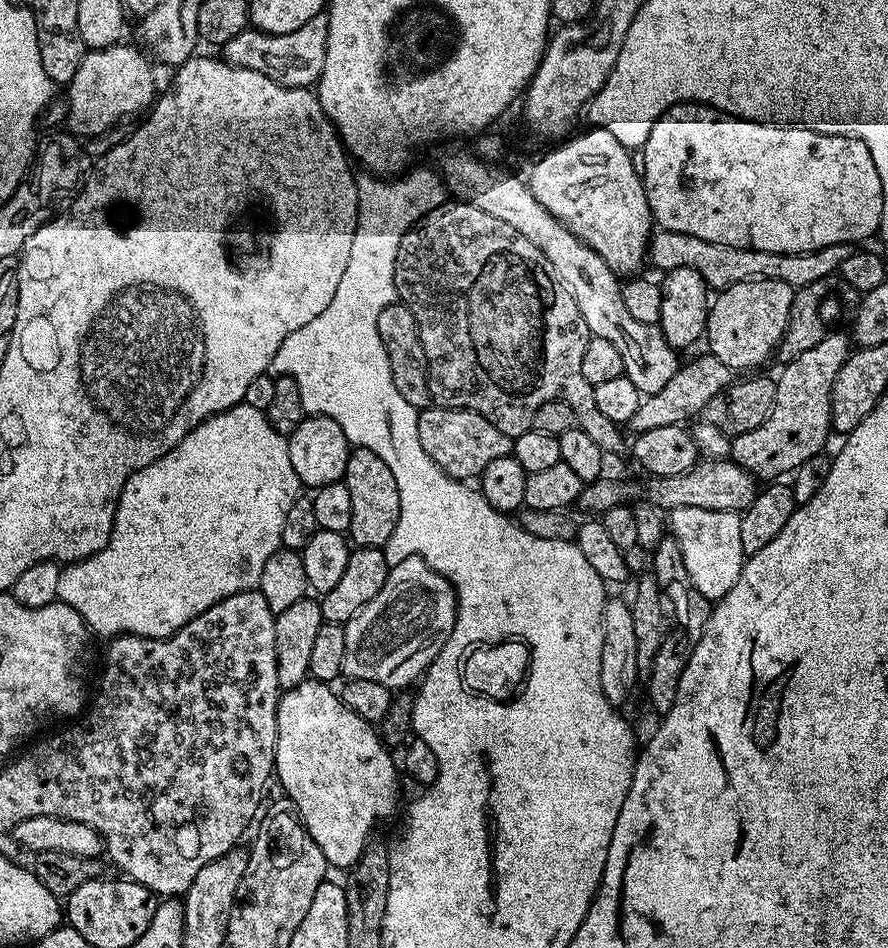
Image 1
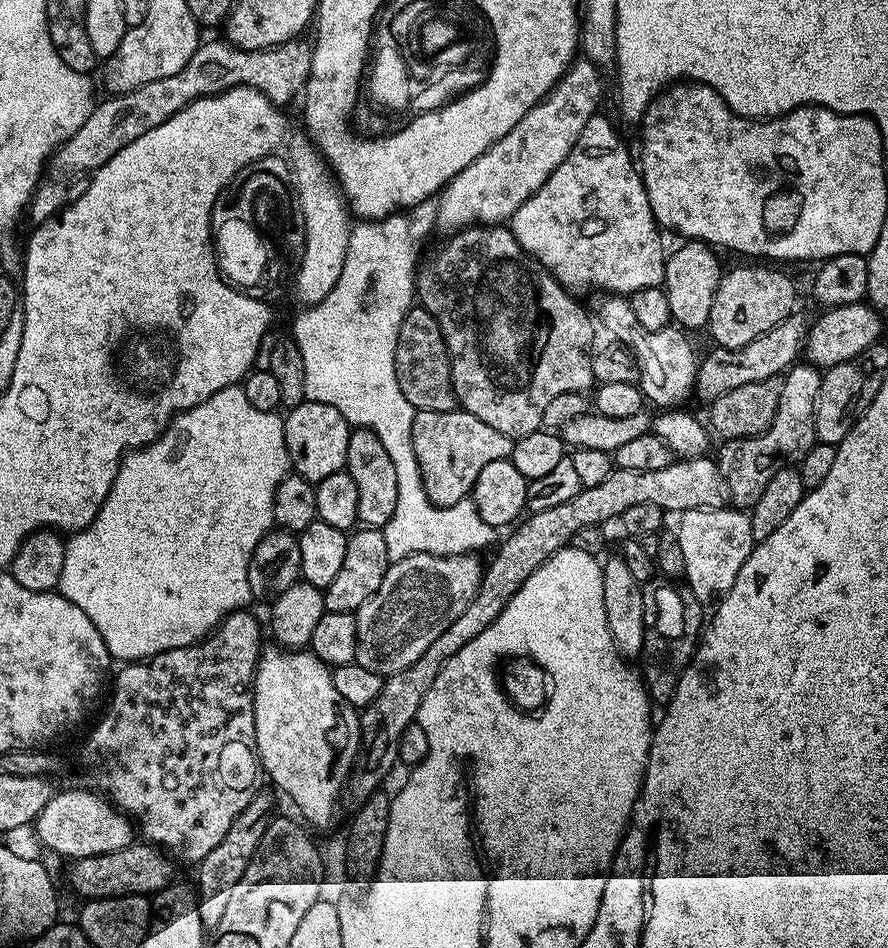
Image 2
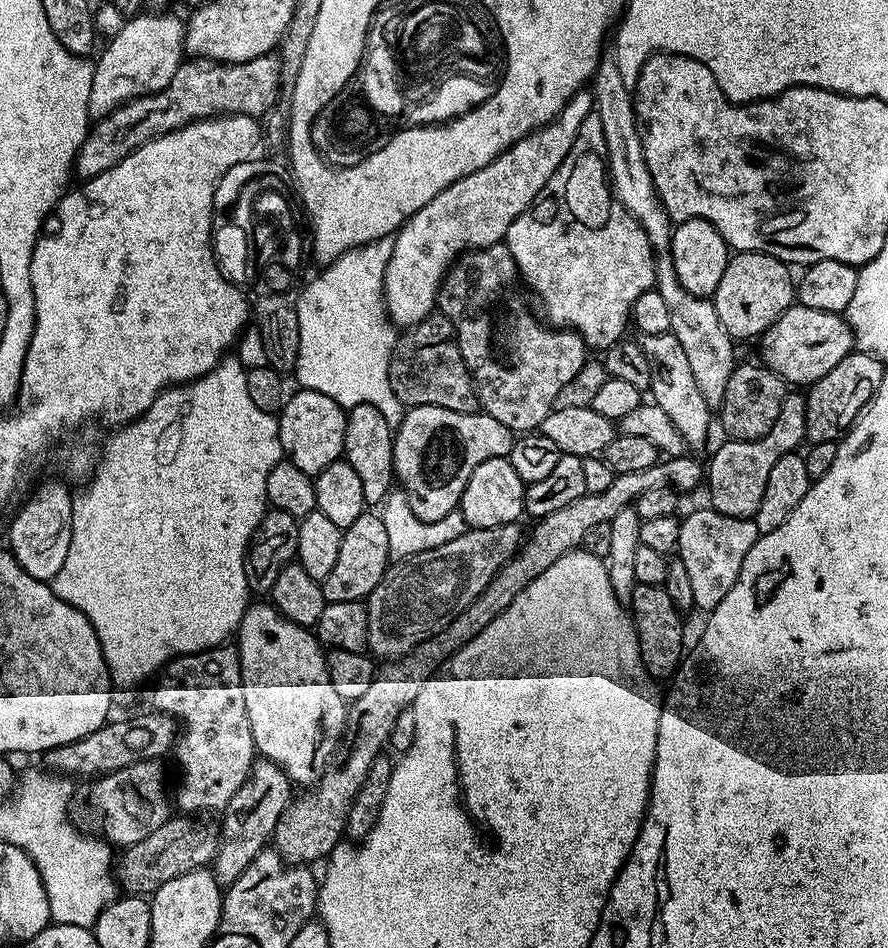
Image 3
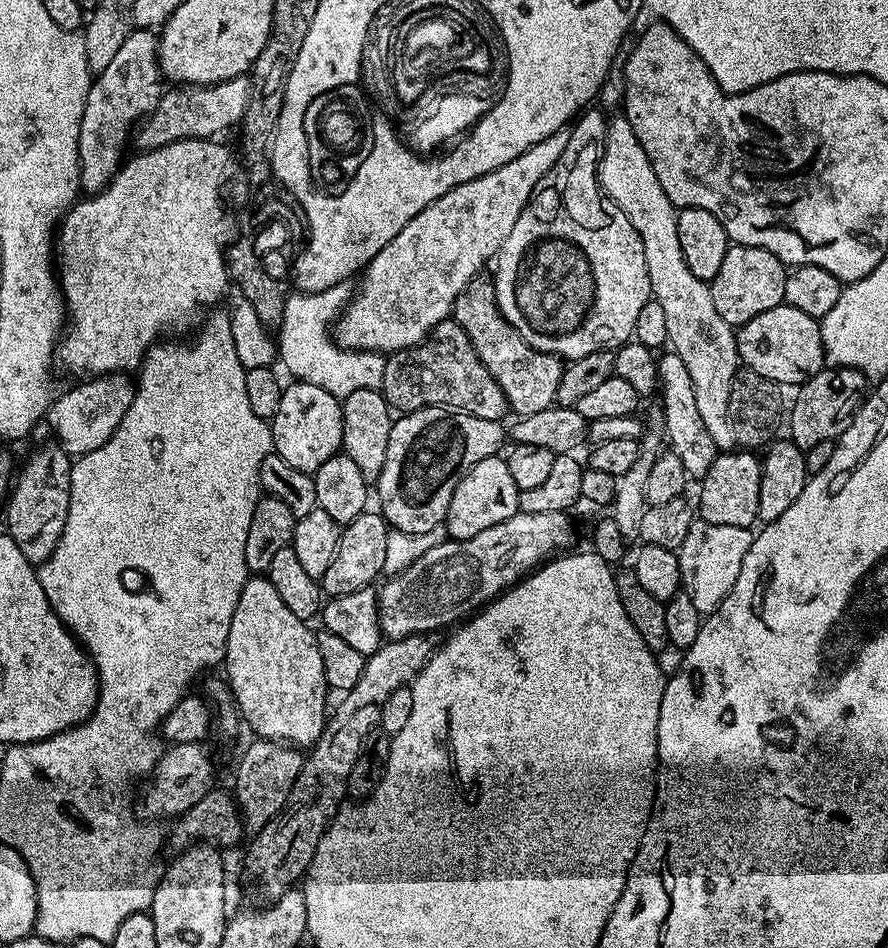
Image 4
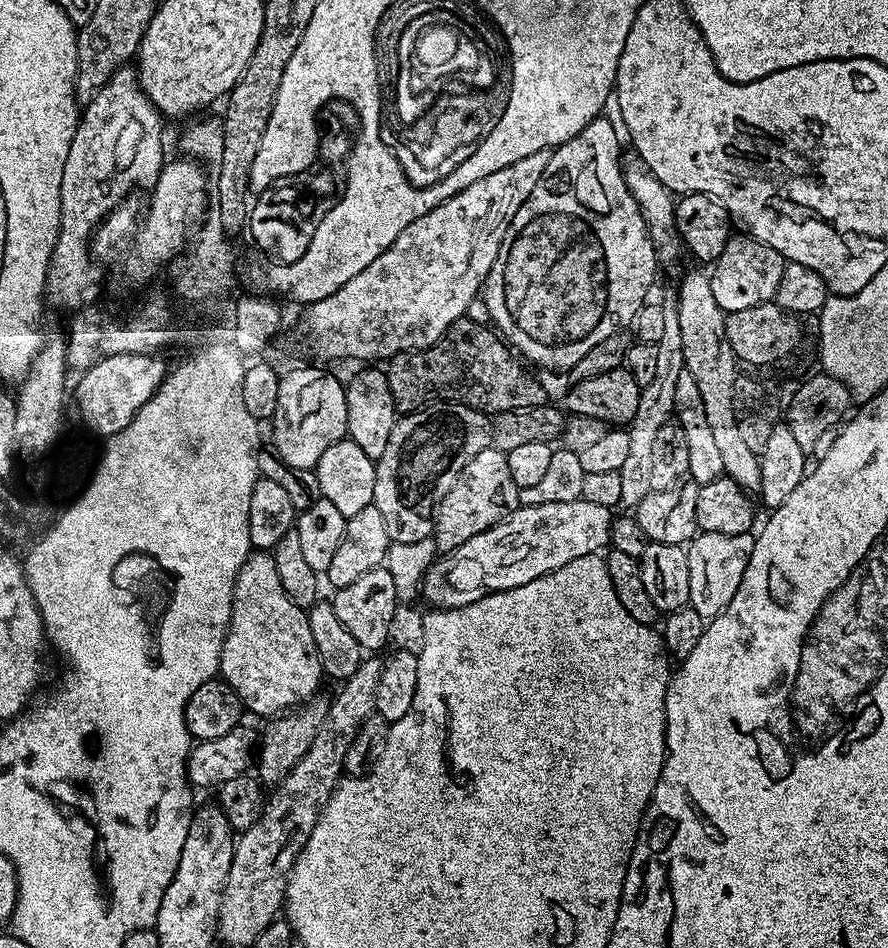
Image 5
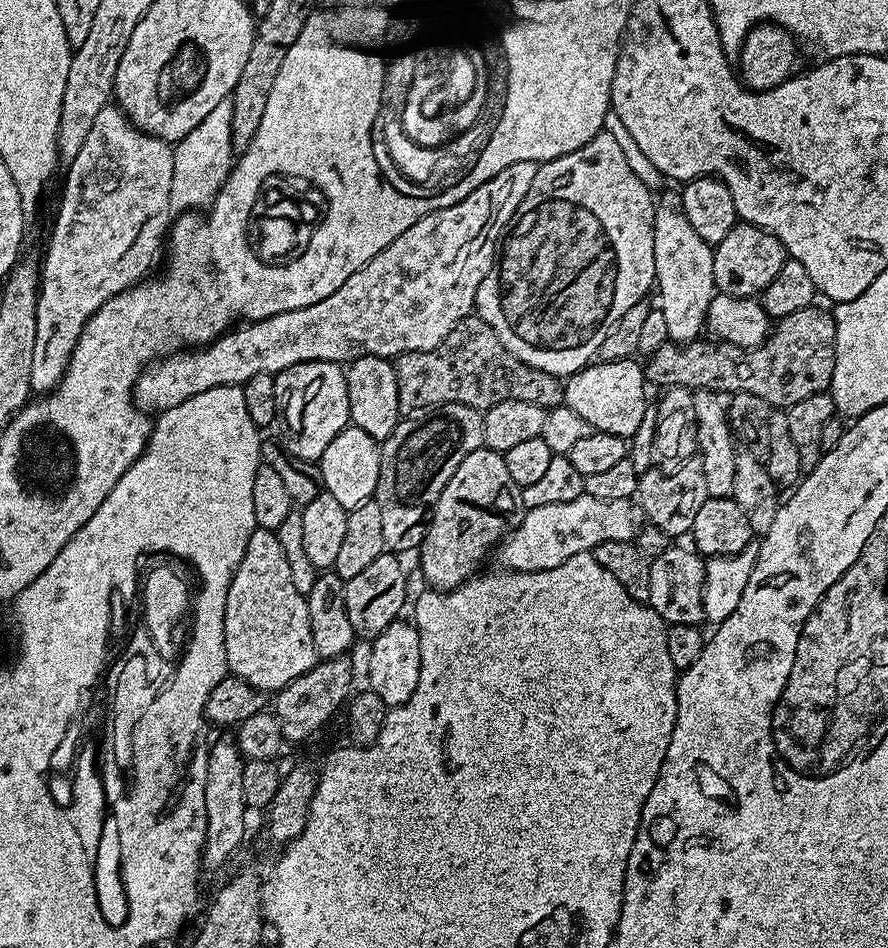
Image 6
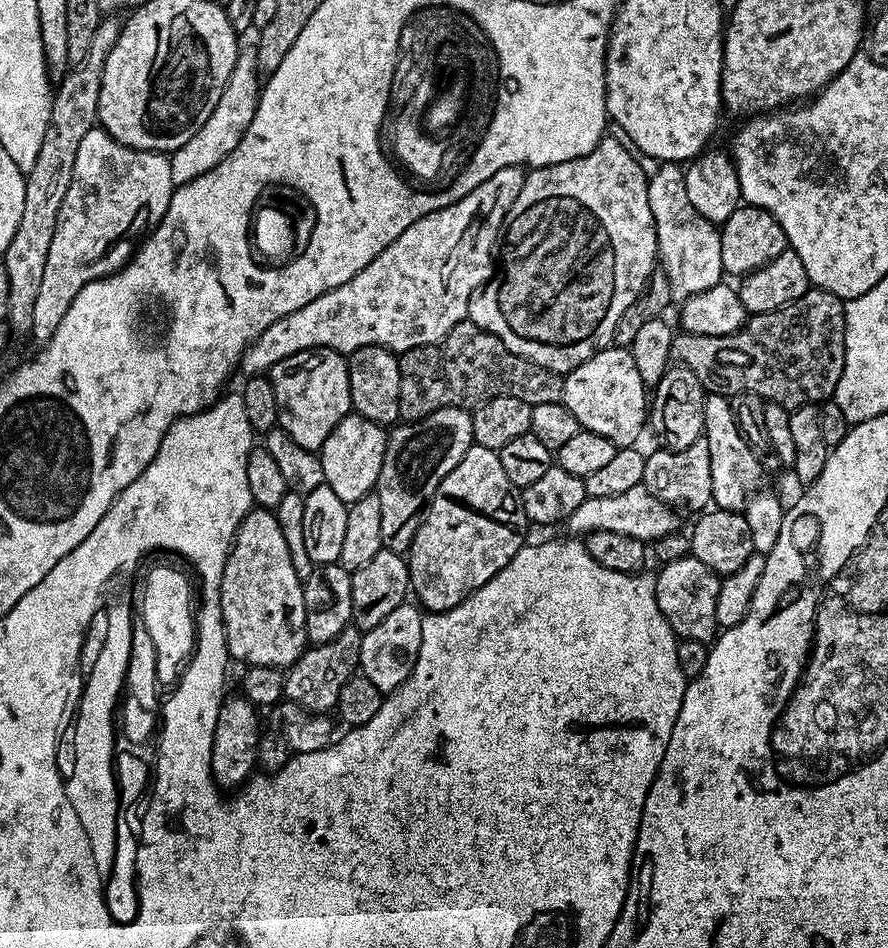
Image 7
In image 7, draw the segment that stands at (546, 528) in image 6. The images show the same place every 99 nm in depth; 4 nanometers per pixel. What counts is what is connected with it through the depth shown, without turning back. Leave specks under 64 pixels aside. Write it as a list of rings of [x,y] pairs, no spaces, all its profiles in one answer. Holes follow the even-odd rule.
[[[643,484],[634,486],[634,490],[625,490],[622,494],[614,494],[610,498],[589,496],[570,514],[566,528],[572,534],[587,534],[594,530],[614,530],[618,534],[630,534],[630,538],[638,538],[645,542],[653,542],[677,531],[676,516],[671,507],[650,494]]]

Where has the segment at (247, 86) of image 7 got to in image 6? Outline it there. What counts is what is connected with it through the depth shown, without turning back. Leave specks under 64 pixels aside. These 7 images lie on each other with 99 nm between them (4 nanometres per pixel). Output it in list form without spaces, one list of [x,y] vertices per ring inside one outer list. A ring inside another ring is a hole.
[[[231,99],[218,102],[186,138],[175,141],[174,178],[170,178],[170,202],[177,213],[183,214],[193,210],[204,210],[211,205],[212,199],[220,193],[220,187],[232,173],[234,153],[230,125],[234,106]]]

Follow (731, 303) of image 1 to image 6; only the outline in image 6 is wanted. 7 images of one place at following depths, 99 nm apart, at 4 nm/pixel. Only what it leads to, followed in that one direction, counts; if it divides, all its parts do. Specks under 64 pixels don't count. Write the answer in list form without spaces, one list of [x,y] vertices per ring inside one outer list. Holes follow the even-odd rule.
[[[738,222],[714,245],[714,282],[717,293],[726,296],[759,297],[764,288],[774,282],[778,270],[782,270],[786,253],[782,242],[774,234],[762,230],[753,224]]]

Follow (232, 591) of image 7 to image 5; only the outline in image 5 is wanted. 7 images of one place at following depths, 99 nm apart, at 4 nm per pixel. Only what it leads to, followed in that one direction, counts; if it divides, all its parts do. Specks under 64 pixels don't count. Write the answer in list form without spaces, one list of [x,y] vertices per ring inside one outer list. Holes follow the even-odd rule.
[[[253,551],[238,574],[232,595],[232,617],[220,651],[219,675],[236,691],[249,713],[252,711],[254,715],[264,716],[263,718],[279,716],[305,700],[311,700],[321,691],[322,669],[318,646],[314,646],[314,634],[310,634],[307,611],[294,606],[294,602],[290,602],[290,598],[282,590],[278,566],[274,566],[271,551]]]

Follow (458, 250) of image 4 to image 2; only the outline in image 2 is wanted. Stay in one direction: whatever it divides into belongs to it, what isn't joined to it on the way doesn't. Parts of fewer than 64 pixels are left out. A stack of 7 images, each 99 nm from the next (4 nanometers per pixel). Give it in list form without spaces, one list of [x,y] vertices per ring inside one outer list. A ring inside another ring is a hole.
[[[587,58],[573,59],[560,77],[560,81],[528,111],[526,118],[522,118],[522,122],[518,122],[514,130],[510,130],[510,134],[493,142],[477,160],[466,166],[466,170],[462,170],[450,183],[444,185],[439,197],[441,200],[438,200],[438,221],[440,220],[441,226],[452,228],[448,230],[459,230],[476,225],[500,226],[511,221],[512,215],[543,186],[546,178],[568,157],[570,150],[578,142],[586,122],[590,122],[590,118],[597,115],[599,108],[596,107],[599,106],[600,95],[604,92],[600,76],[601,69]]]

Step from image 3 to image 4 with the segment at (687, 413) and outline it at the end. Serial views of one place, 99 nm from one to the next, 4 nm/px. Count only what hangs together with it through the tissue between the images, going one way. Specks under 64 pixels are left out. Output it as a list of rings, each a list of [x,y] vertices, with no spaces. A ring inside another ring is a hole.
[[[674,350],[665,351],[659,357],[660,383],[658,385],[658,397],[662,403],[664,413],[663,431],[666,433],[666,440],[670,443],[671,451],[682,458],[682,466],[686,466],[689,477],[702,478],[710,470],[711,463],[718,455],[718,449],[714,438],[710,438],[701,415],[698,414],[698,406],[694,399],[694,382],[690,378],[690,370],[686,370],[686,362],[678,358]],[[668,352],[668,353],[667,353]],[[665,354],[665,356],[663,356]]]

